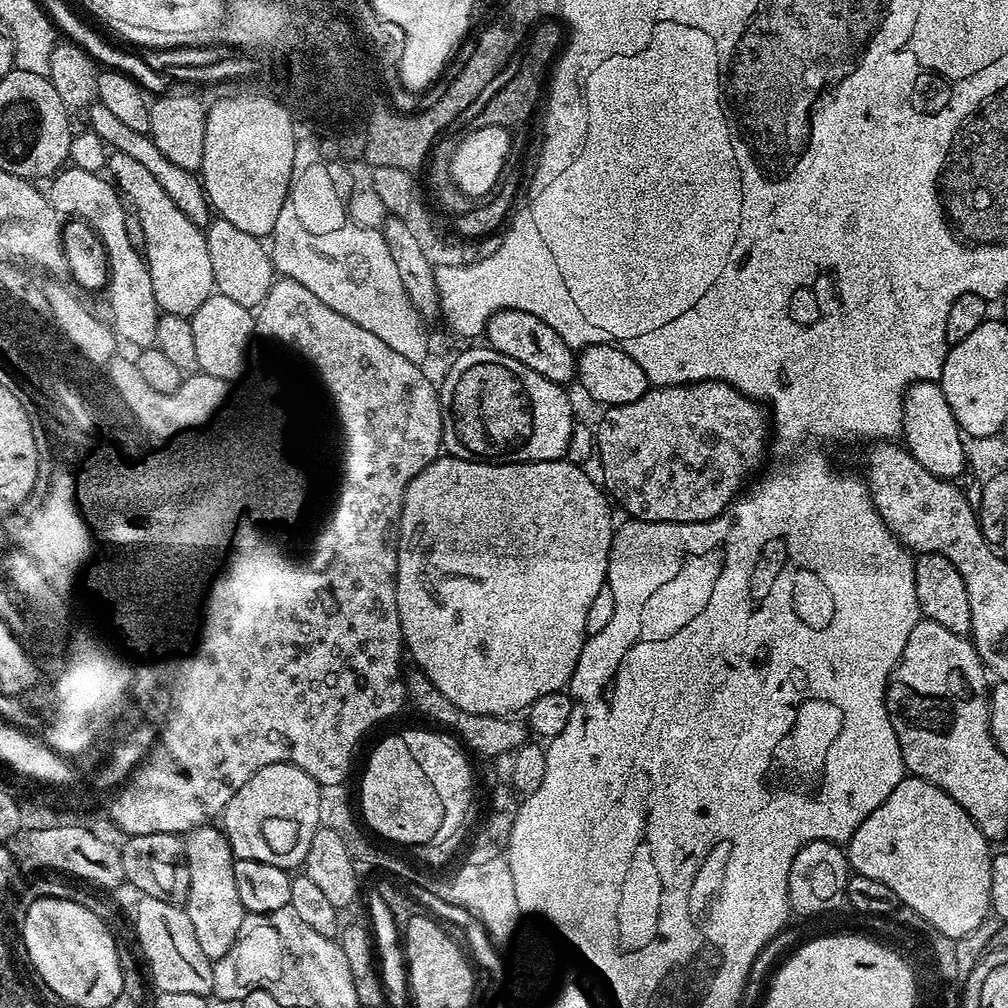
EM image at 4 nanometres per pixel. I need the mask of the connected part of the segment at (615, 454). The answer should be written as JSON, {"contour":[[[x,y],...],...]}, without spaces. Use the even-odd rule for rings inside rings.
{"contour":[[[697,380],[691,384],[674,384],[670,388],[652,386],[649,387],[646,394],[642,394],[642,398],[638,398],[638,402],[614,404],[605,407],[603,412],[604,417],[601,418],[600,425],[595,425],[594,428],[595,455],[598,460],[600,458],[600,468],[604,471],[602,484],[607,495],[617,505],[620,503],[628,511],[627,515],[634,520],[689,524],[690,522],[706,522],[713,520],[715,516],[721,516],[727,510],[728,505],[741,495],[742,489],[740,487],[743,486],[744,479],[747,478],[748,472],[754,471],[759,466],[760,459],[764,456],[764,447],[768,444],[768,436],[770,440],[770,420],[765,409],[753,397],[744,396],[737,388],[722,380]]]}

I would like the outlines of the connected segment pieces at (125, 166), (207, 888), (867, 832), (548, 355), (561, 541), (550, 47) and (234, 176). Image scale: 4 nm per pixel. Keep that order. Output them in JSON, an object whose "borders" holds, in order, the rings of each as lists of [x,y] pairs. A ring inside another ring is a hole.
{"borders":[[[[112,152],[109,157],[108,168],[113,172],[111,175],[114,177],[117,189],[127,197],[130,204],[130,199],[132,199],[132,204],[136,207],[134,220],[135,223],[136,220],[140,223],[140,232],[144,235],[142,255],[148,262],[148,273],[150,274],[150,282],[154,286],[156,307],[161,313],[170,312],[190,318],[196,313],[198,306],[202,306],[202,302],[206,302],[206,298],[214,295],[216,287],[214,270],[210,270],[210,250],[206,250],[205,229],[201,225],[192,222],[174,204],[170,194],[166,194],[166,190],[158,182],[158,178],[154,178],[154,174],[150,174],[150,170],[146,170],[146,166],[142,166],[142,162],[138,162],[135,158],[130,158],[130,154],[122,154],[121,152]]],[[[216,826],[192,829],[186,840],[186,855],[190,872],[190,890],[186,911],[190,926],[194,926],[194,938],[202,946],[202,954],[215,962],[224,957],[238,938],[238,926],[242,926],[245,910],[238,898],[238,886],[234,886],[236,860],[223,831]]],[[[905,775],[898,786],[894,786],[894,794],[854,830],[846,845],[846,855],[851,871],[858,876],[874,878],[890,886],[894,890],[897,901],[901,905],[916,910],[920,919],[928,928],[946,934],[952,940],[958,940],[972,930],[978,929],[982,922],[989,918],[992,907],[992,857],[993,849],[988,849],[990,842],[978,830],[978,826],[938,786],[923,780],[921,776]]],[[[507,308],[501,312],[495,312],[484,325],[483,335],[488,336],[487,347],[522,362],[522,366],[530,366],[530,370],[542,374],[542,378],[550,378],[550,382],[568,386],[568,383],[576,380],[577,353],[564,341],[562,334],[554,330],[554,326],[546,326],[542,318],[526,310]]],[[[441,454],[410,482],[400,515],[400,539],[396,541],[396,601],[402,622],[404,647],[419,671],[454,704],[476,715],[505,716],[523,713],[542,694],[563,692],[571,685],[582,646],[588,636],[586,614],[594,597],[608,579],[608,555],[612,545],[612,508],[605,489],[584,473],[585,469],[567,458],[527,462],[467,460]]],[[[541,19],[529,31],[520,51],[501,70],[498,78],[494,78],[494,82],[490,82],[490,86],[486,90],[482,90],[482,94],[476,99],[476,109],[464,113],[462,120],[463,123],[468,123],[469,129],[482,126],[502,126],[512,130],[515,129],[515,124],[520,124],[523,120],[531,118],[536,103],[539,100],[541,103],[550,65],[557,59],[566,40],[565,29],[555,19],[553,20]]],[[[243,99],[216,100],[207,109],[206,150],[198,175],[204,181],[204,192],[208,196],[211,211],[217,217],[230,221],[238,226],[238,230],[246,230],[246,234],[268,238],[278,222],[278,214],[282,214],[282,206],[290,190],[298,128],[290,113],[278,101]]]]}

